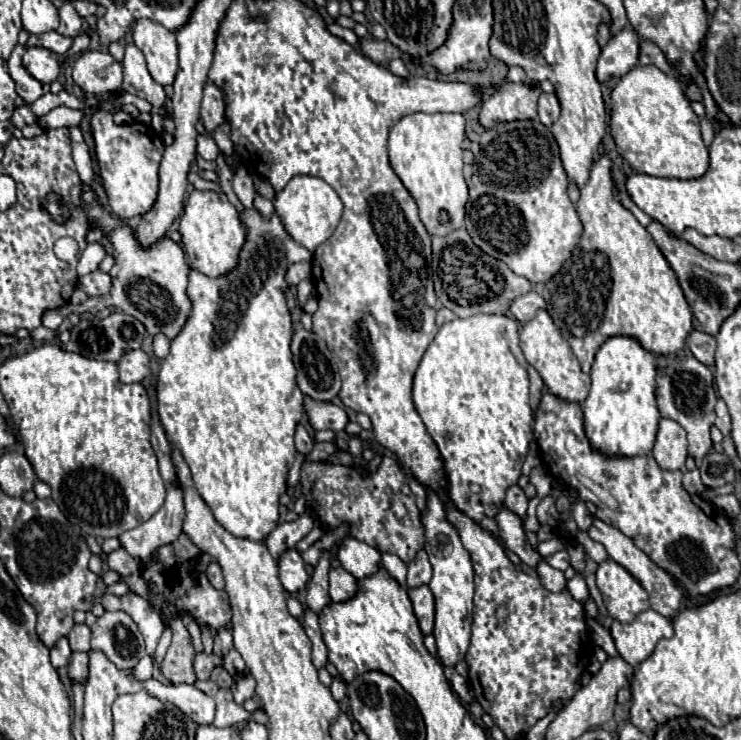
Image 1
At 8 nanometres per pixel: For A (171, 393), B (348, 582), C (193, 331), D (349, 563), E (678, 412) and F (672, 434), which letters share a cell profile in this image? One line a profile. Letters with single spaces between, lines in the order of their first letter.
A C
B
D
E
F

